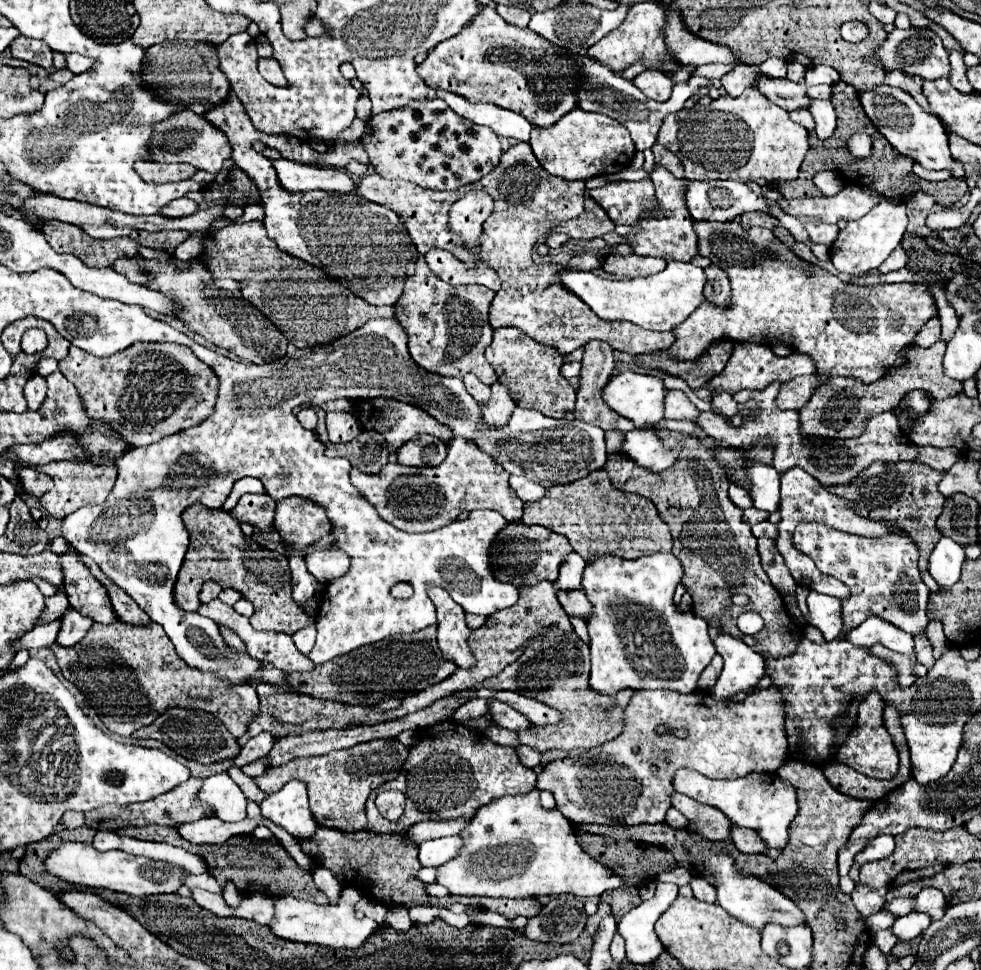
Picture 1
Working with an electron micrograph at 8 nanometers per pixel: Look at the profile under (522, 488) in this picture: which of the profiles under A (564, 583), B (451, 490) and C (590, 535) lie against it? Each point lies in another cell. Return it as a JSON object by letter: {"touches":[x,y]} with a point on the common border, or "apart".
{"A":"apart","B":{"touches":[520,499]},"C":{"touches":[538,499]}}

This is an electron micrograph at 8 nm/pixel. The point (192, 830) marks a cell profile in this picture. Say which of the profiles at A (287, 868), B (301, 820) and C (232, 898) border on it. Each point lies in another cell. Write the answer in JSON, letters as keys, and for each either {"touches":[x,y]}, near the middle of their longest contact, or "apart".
{"A":{"touches":[207,843]},"B":{"touches":[262,815]},"C":"apart"}

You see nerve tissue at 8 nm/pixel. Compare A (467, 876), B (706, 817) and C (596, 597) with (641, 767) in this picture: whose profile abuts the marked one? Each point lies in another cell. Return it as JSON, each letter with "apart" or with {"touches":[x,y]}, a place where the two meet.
{"A":{"touches":[565,817]},"B":{"touches":[670,799]},"C":{"touches":[667,689]}}

